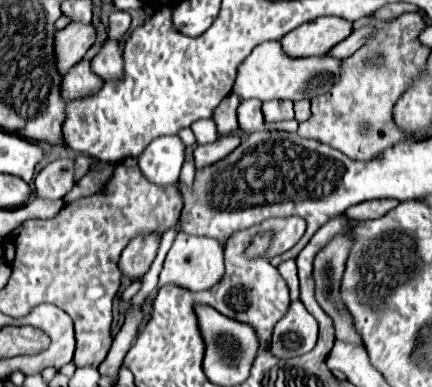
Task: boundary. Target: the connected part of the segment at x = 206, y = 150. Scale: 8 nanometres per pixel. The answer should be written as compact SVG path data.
M238 135L218 137L218 139L216 139L214 143L210 143L210 145L198 145L198 147L194 149L196 169L204 169L204 167L214 165L216 161L228 157L228 153L232 153L238 145L240 145L240 137L238 137Z

